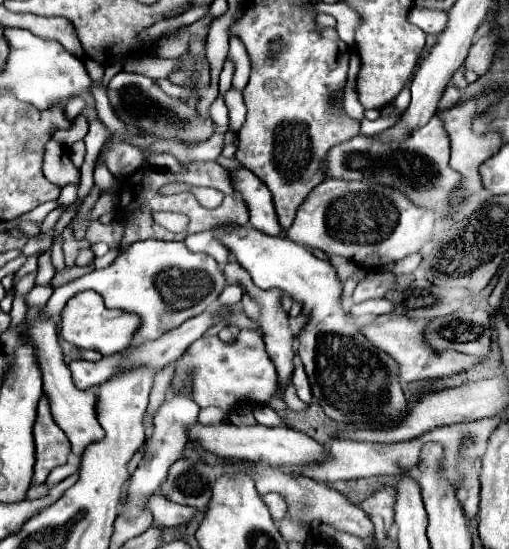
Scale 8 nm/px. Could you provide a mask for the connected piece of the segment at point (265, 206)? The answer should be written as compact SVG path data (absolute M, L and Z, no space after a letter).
M237 167L237 169L229 171L229 175L231 175L231 183L233 183L235 191L239 191L247 203L249 225L263 233L269 233L269 235L283 235L283 231L277 223L271 191L261 183L261 179L255 177L245 167Z

